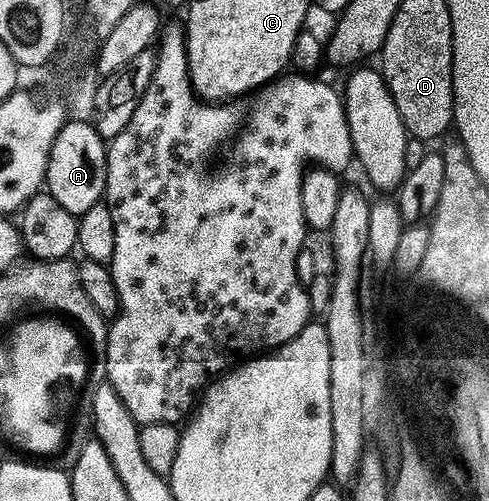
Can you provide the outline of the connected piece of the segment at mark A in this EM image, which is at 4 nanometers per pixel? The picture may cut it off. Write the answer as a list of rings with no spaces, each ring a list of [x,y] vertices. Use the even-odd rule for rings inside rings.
[[[71,119],[60,130],[48,158],[45,187],[68,210],[68,214],[81,218],[92,206],[103,203],[108,182],[107,141],[103,140],[93,123]]]

